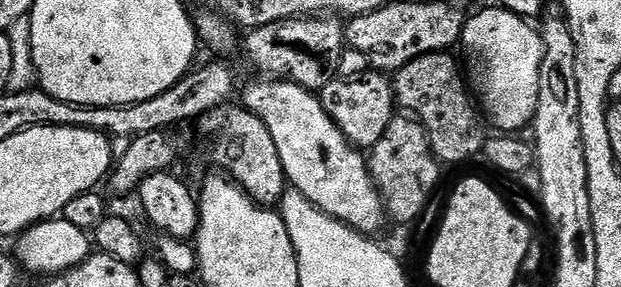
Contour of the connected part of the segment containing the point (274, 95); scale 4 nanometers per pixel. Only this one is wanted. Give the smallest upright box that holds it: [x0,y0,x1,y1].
[242,80,386,236]

